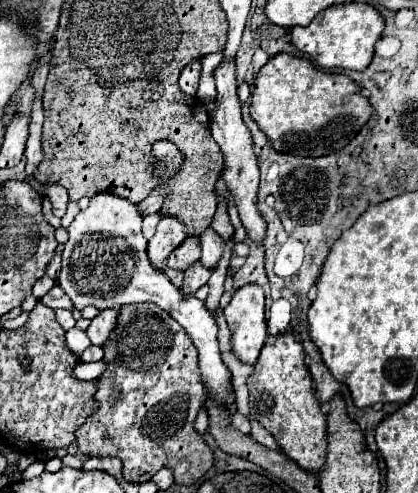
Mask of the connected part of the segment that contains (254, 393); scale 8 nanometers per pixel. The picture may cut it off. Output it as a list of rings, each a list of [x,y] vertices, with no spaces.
[[[288,330],[280,336],[268,336],[254,372],[248,378],[250,416],[266,428],[282,452],[300,468],[318,474],[326,464],[326,418],[314,394],[312,376],[304,364],[304,350]]]

